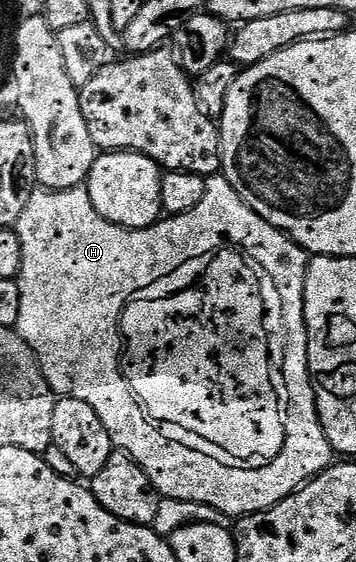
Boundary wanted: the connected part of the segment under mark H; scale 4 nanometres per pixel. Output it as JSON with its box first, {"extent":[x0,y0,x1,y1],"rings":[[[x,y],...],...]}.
{"extent":[16,177,336,520],"rings":[[[226,177],[206,178],[204,200],[200,200],[192,212],[163,217],[143,230],[129,230],[104,220],[104,216],[96,212],[85,185],[74,186],[71,190],[38,188],[18,217],[16,229],[22,244],[22,273],[17,279],[20,288],[18,333],[34,349],[38,364],[55,395],[84,400],[84,404],[92,407],[104,428],[108,428],[115,447],[134,458],[162,498],[196,501],[237,520],[280,505],[289,494],[323,474],[335,461],[336,452],[319,420],[314,382],[308,370],[307,326],[302,299],[307,251],[252,212]]]}

